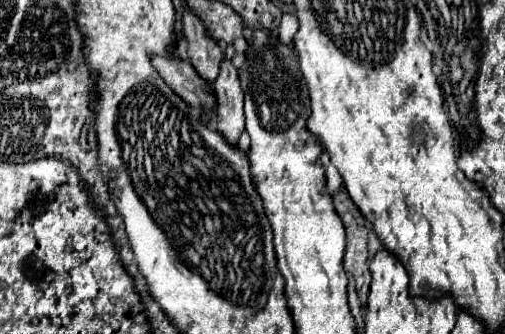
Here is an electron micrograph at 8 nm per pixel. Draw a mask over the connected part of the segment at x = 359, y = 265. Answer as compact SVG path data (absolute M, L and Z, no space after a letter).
M339 191L335 197L335 209L337 215L341 217L345 231L347 231L347 247L345 247L345 257L343 257L343 265L347 269L347 273L353 275L355 283L357 283L357 293L363 293L361 299L367 301L367 293L369 293L369 283L371 283L371 273L367 271L367 237L369 237L369 229L365 225L363 215L355 209L355 205L351 203L347 191Z

